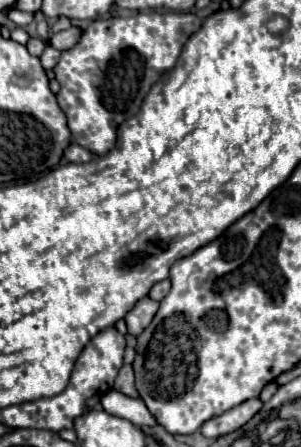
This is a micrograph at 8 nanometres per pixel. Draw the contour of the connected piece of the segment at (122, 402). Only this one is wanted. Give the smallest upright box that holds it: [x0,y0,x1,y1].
[101,389,157,427]

